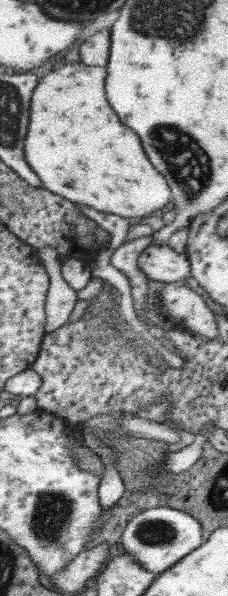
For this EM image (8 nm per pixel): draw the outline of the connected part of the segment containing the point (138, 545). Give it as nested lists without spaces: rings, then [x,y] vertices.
[[[163,507],[141,511],[136,516],[129,518],[121,539],[124,550],[132,554],[143,568],[154,572],[157,576],[169,571],[181,559],[197,551],[206,541],[201,524],[193,516],[181,510]]]

